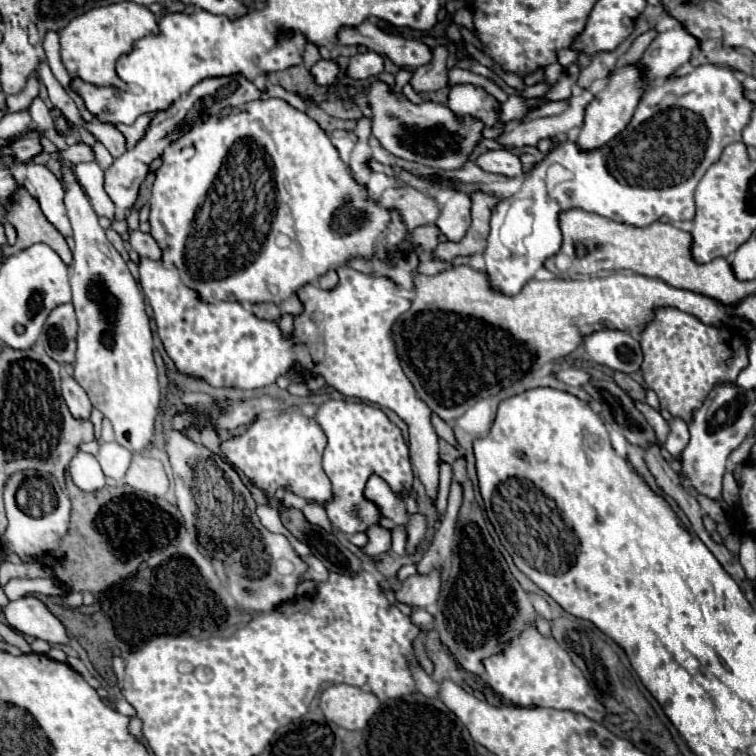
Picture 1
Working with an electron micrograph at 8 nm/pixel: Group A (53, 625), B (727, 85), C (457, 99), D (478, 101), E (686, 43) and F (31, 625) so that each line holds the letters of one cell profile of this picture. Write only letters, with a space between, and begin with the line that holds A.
A F
B
C D
E

